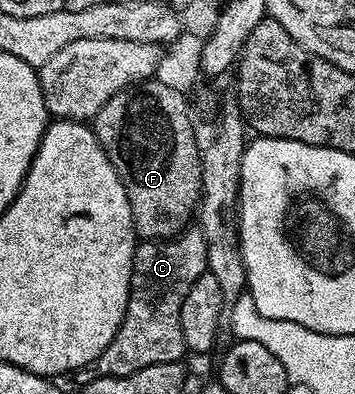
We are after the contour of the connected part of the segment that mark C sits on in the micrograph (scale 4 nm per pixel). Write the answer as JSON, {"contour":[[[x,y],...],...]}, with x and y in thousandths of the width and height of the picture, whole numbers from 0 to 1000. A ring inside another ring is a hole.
{"contour":[[[532,579],[470,609],[406,609],[372,652],[372,708],[344,822],[254,939],[273,959],[366,954],[434,924],[504,919],[524,898],[513,853],[513,761],[586,680],[580,609],[561,581]]]}

